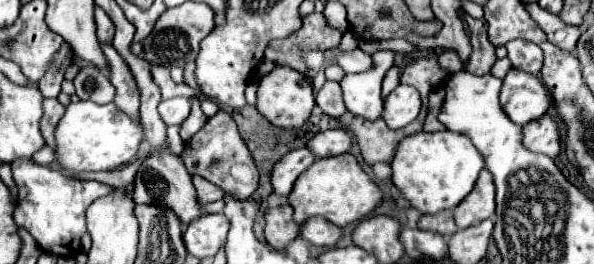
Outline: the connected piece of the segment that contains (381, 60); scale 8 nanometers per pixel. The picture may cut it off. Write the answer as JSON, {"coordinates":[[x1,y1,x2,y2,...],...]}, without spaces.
{"coordinates":[[381,49,373,55,375,67,365,73,351,73,341,79,343,101,349,113,363,117,367,121,375,121,383,113,383,99,381,99,381,81,387,69,395,61,395,51]]}

